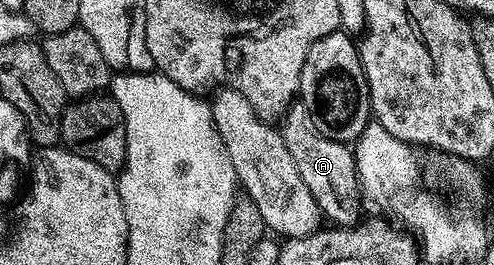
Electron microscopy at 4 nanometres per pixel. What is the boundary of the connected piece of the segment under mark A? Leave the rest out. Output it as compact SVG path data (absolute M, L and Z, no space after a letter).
M293 103L287 108L278 126L283 136L285 147L289 147L289 155L297 171L301 175L301 183L309 187L313 199L319 205L320 214L327 217L332 226L357 226L361 221L361 190L359 173L355 170L355 155L352 146L345 141L329 139L329 135L321 135L317 123L309 115L309 107L302 103Z

